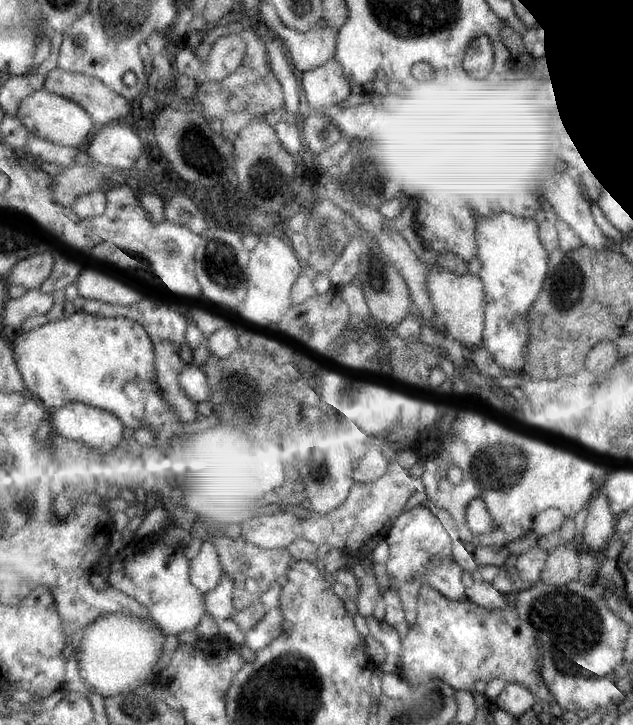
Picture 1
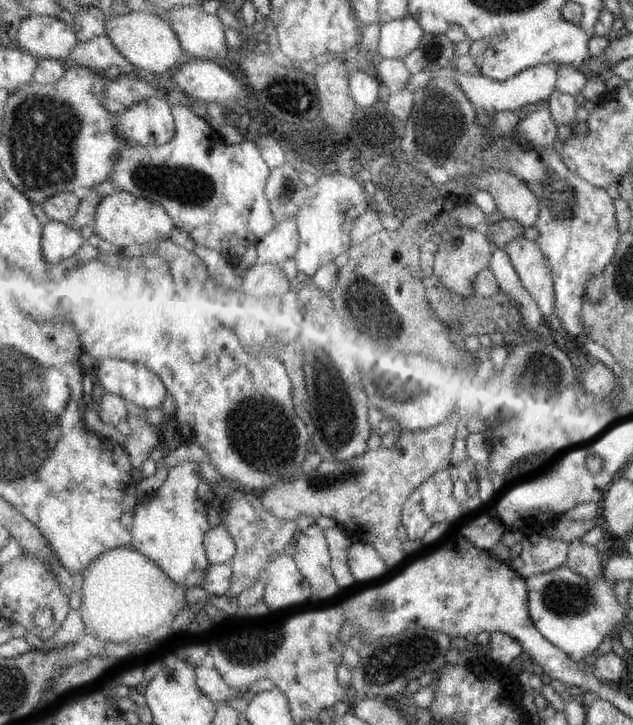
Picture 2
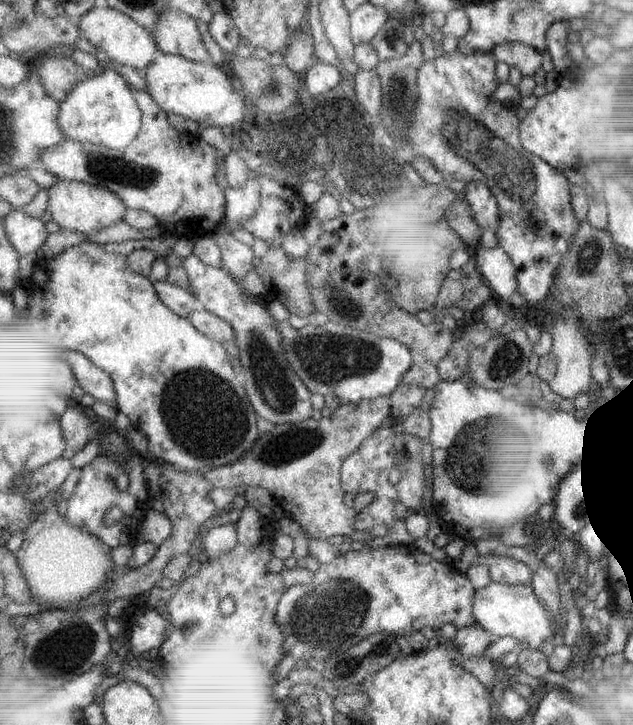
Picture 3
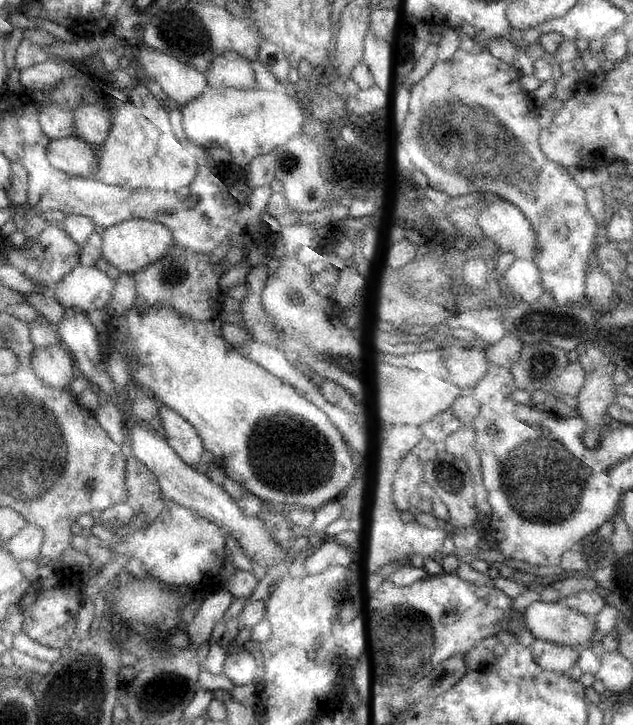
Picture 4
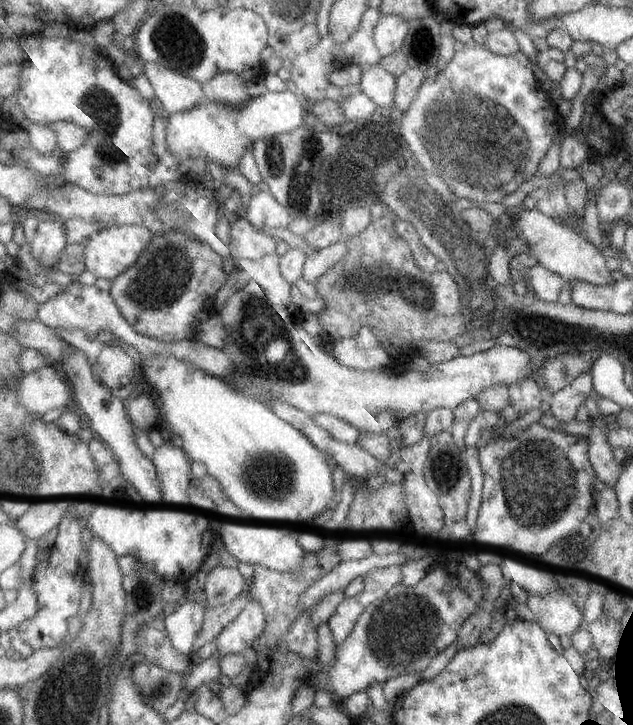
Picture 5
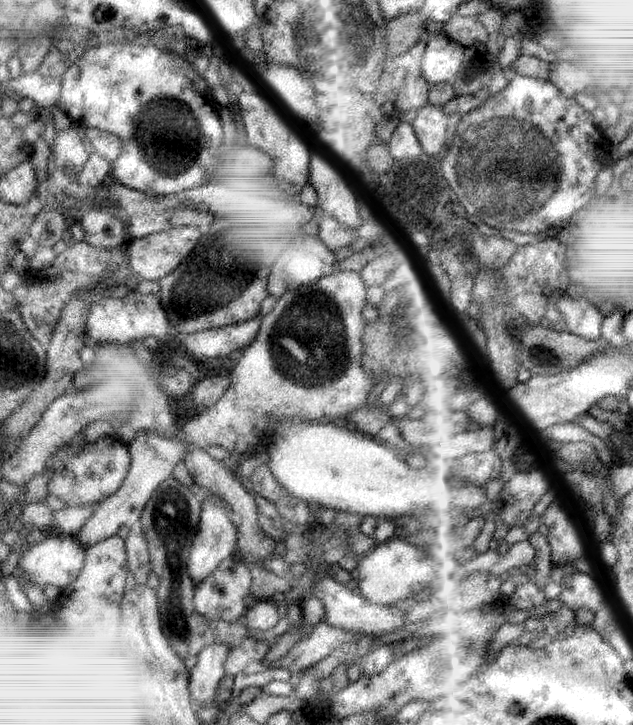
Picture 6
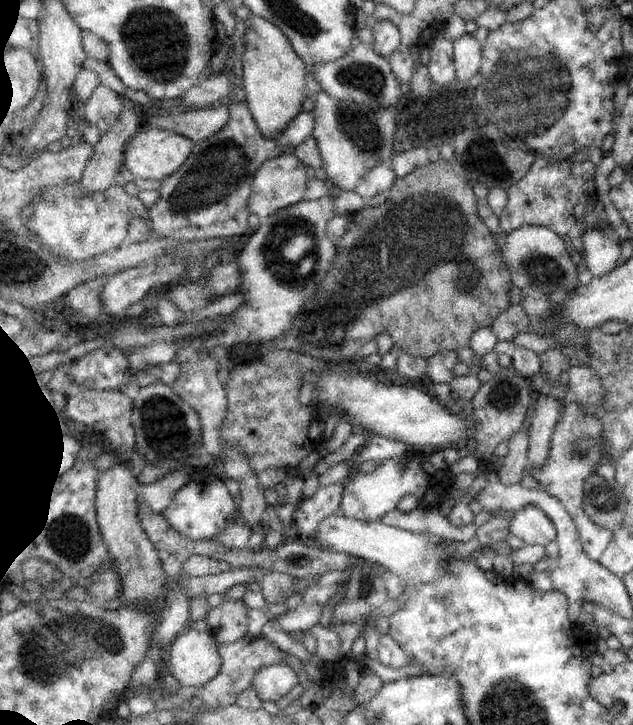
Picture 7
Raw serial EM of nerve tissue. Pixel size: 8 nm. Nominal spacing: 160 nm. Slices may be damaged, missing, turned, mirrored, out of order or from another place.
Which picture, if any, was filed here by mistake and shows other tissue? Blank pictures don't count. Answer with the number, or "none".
none

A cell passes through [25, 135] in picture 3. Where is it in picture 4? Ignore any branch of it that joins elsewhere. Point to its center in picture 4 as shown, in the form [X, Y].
[75, 156]

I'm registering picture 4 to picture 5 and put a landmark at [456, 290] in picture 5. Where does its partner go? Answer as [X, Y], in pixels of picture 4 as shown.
[432, 282]

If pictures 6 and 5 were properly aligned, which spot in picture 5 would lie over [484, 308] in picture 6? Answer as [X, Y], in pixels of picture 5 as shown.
[450, 273]

